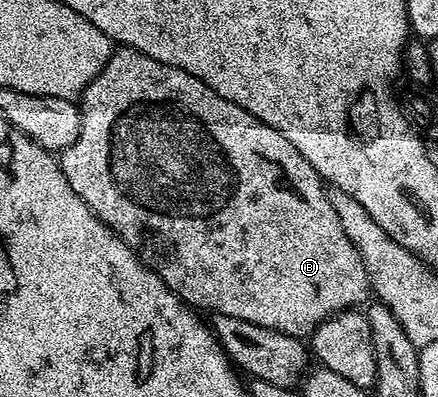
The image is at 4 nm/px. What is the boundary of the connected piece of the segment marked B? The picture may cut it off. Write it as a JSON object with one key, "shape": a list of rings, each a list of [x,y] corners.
{"shape":[[[134,46],[113,49],[102,72],[98,72],[98,76],[90,80],[83,94],[79,95],[78,105],[78,140],[74,140],[74,144],[70,144],[65,150],[59,151],[58,161],[62,172],[74,192],[78,192],[87,206],[107,226],[111,226],[130,249],[140,255],[141,262],[149,266],[180,297],[180,301],[201,311],[212,310],[213,315],[238,316],[242,320],[250,320],[250,324],[258,324],[303,339],[311,335],[327,318],[334,317],[341,310],[359,307],[359,302],[369,296],[368,272],[363,258],[343,231],[338,213],[328,199],[324,179],[312,167],[310,160],[306,160],[306,156],[302,156],[302,152],[298,152],[298,148],[294,148],[294,144],[290,144],[290,140],[282,136],[282,132],[270,128],[270,124],[258,120],[253,114],[246,112],[246,108],[218,96],[218,92],[211,90],[190,72],[177,66],[162,64]]]}

